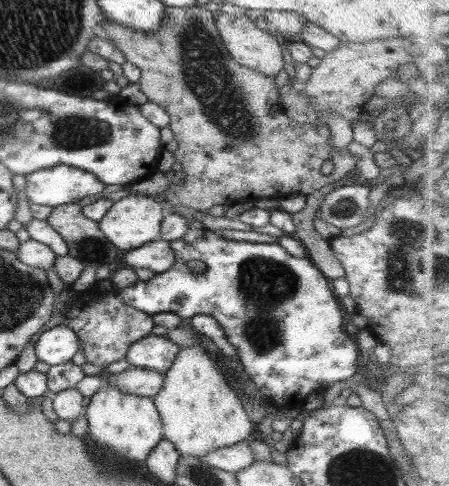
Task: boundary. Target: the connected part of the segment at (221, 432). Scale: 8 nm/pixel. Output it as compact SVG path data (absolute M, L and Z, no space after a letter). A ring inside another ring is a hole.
M197 347L181 348L164 378L164 387L152 400L162 419L163 438L174 443L181 455L202 458L252 434L254 425L242 402L205 351Z

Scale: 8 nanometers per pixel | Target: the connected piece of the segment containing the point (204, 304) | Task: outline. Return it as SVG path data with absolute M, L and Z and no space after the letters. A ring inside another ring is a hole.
M206 228L189 230L187 235L182 239L170 242L170 246L172 250L177 253L176 264L174 264L172 268L166 270L166 272L155 273L155 275L147 281L138 280L136 283L128 286L128 288L117 291L117 294L120 294L120 300L122 300L124 304L128 304L130 308L136 308L136 310L140 310L140 312L144 312L150 316L152 316L152 314L160 314L161 312L173 312L182 319L191 319L197 314L206 314L216 319L226 334L229 344L236 349L238 358L244 366L245 372L250 375L250 380L257 385L263 397L270 400L272 406L276 407L278 410L302 410L305 400L309 395L312 395L312 393L322 393L332 384L338 381L348 380L348 378L356 375L358 371L358 356L360 356L361 353L355 336L348 334L345 329L348 316L344 312L339 298L334 296L330 280L318 270L318 267L316 267L308 256L305 258L294 257L288 253L280 243L253 243L226 239L220 234ZM193 260L204 261L204 272L192 272L192 270L186 266L188 261Z

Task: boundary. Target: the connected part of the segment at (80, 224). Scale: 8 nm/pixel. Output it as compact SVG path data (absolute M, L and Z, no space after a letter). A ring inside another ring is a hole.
M78 202L52 208L46 221L64 239L68 245L68 254L80 260L84 267L92 266L97 269L104 264L118 264L118 260L122 260L122 256L126 254L109 242L97 222L82 214L82 205Z

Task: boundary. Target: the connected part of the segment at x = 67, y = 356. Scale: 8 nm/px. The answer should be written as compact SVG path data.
M62 325L42 332L35 338L34 344L37 360L50 367L72 361L79 349L76 332Z

